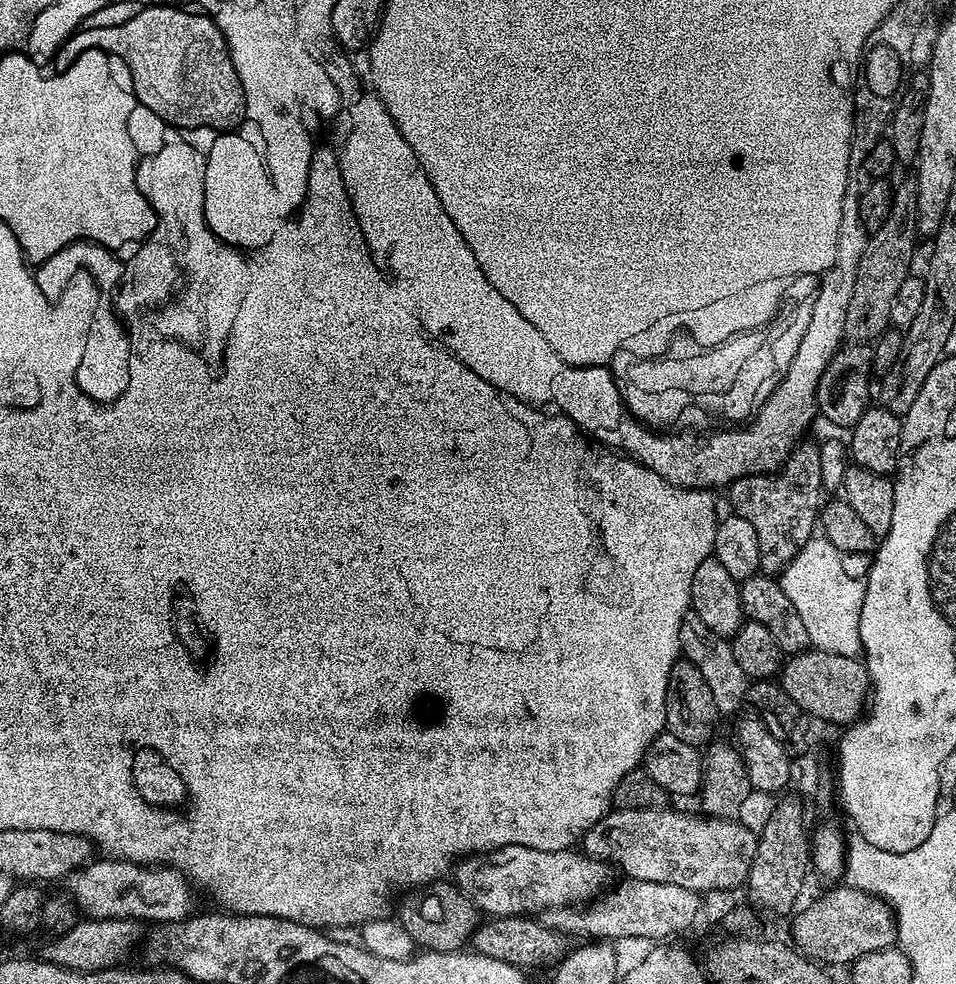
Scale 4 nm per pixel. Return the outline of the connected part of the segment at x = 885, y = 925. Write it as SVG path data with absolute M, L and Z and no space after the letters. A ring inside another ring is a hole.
M847 886L829 888L832 889L825 896L818 897L809 908L802 910L800 908L791 917L791 920L793 919L791 943L809 960L824 966L829 966L828 964L848 966L859 956L865 956L874 950L886 950L897 943L896 917L885 900L879 900L869 892L857 888Z

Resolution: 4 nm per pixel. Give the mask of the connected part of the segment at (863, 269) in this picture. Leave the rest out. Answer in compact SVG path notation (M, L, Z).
M913 181L895 187L892 195L890 214L878 230L869 235L858 264L854 282L853 297L846 310L844 337L849 343L863 344L875 341L891 325L892 306L898 289L909 276L912 252L918 241L917 233L917 190Z

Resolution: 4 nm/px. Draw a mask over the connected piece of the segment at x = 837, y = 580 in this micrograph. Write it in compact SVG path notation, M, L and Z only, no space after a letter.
M814 536L798 552L779 575L780 585L794 605L794 610L801 615L805 625L809 645L819 652L841 654L843 657L859 657L861 646L861 612L865 598L866 582L863 577L850 574L844 564L845 557L823 536Z

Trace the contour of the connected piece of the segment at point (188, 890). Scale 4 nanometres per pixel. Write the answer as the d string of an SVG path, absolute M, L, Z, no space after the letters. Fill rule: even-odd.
M96 858L84 865L82 870L71 872L66 877L67 895L76 902L77 909L85 917L94 920L153 920L153 925L175 924L177 920L187 920L197 911L196 900L192 897L193 885L187 876L171 866L145 866L132 860Z

